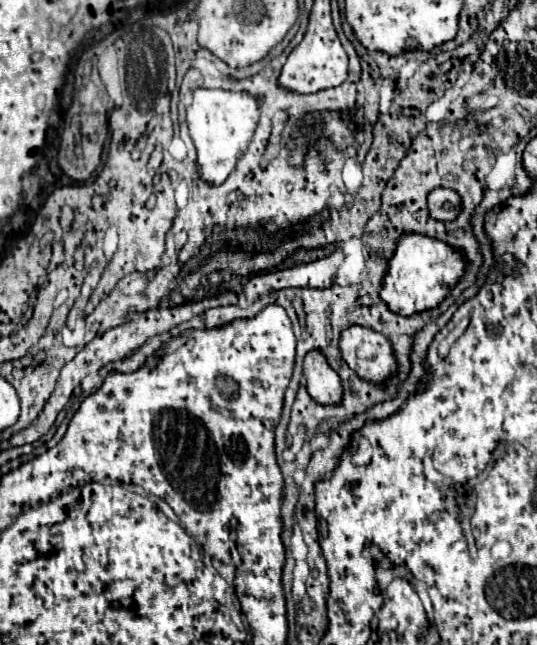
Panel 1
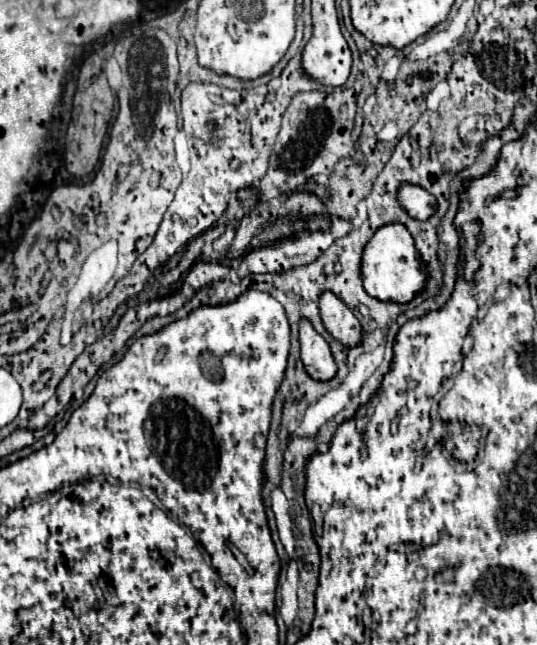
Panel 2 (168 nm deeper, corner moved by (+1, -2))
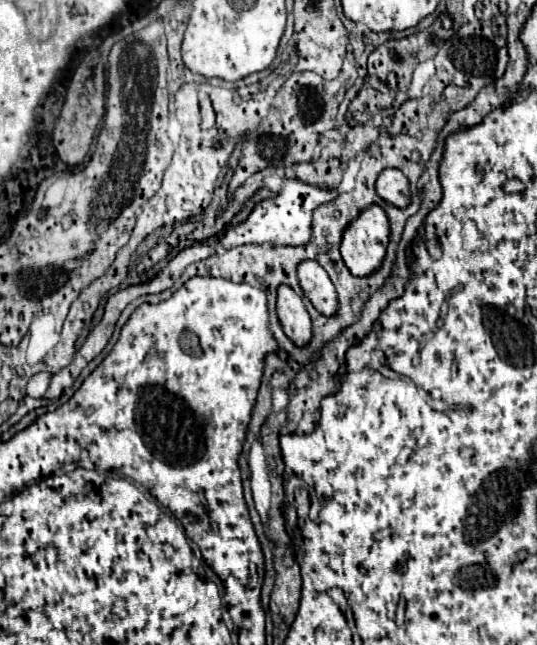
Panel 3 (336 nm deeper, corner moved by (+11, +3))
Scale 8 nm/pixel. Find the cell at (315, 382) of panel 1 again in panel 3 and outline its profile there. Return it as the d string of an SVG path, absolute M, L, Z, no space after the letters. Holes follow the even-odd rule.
M281 285L277 289L277 315L285 329L285 335L297 347L307 347L309 339L313 337L311 317L305 311L301 297L287 285Z

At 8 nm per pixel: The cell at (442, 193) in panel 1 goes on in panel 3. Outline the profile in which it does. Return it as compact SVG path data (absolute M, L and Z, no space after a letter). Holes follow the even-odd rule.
M385 169L379 175L375 187L377 187L377 195L383 201L387 201L387 203L391 203L391 205L395 205L399 209L403 209L403 207L407 207L411 203L409 179L399 169Z

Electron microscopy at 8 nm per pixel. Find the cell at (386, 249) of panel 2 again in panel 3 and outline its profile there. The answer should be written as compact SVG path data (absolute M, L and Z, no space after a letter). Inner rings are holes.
M379 205L367 207L343 233L341 257L357 277L373 275L387 255L389 219Z

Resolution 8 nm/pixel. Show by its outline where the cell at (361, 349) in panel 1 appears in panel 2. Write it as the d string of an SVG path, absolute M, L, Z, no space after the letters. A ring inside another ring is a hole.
M325 290L319 294L319 312L321 320L331 336L339 340L341 344L355 346L359 344L361 328L355 314L347 308L347 304L333 292Z

